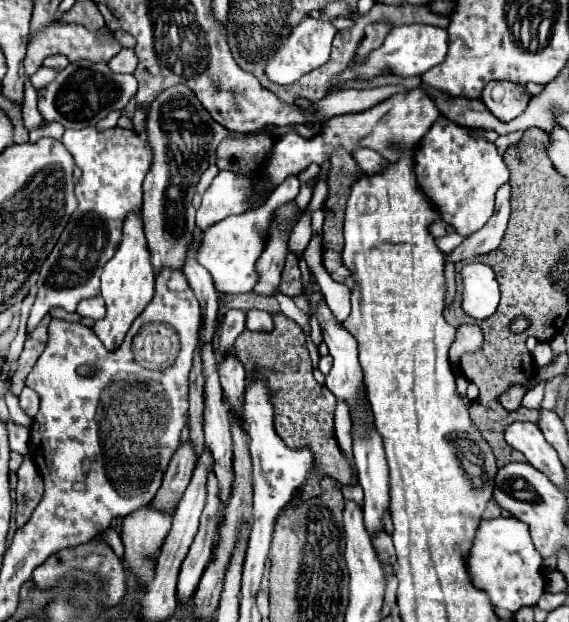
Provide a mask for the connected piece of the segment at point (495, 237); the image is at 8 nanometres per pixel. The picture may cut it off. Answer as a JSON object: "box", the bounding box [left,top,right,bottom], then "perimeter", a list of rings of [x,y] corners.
{"box":[447,182,511,262],"perimeter":[[[507,182],[497,190],[495,212],[489,218],[489,222],[481,230],[467,236],[461,242],[461,246],[457,246],[455,252],[451,252],[447,256],[447,262],[459,262],[459,260],[465,260],[465,258],[473,258],[473,256],[497,250],[501,246],[503,238],[505,238],[505,230],[507,230],[509,214],[511,214],[509,200],[511,200],[511,184]]]}

